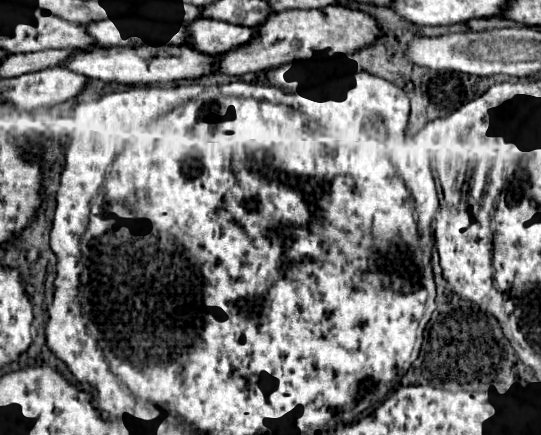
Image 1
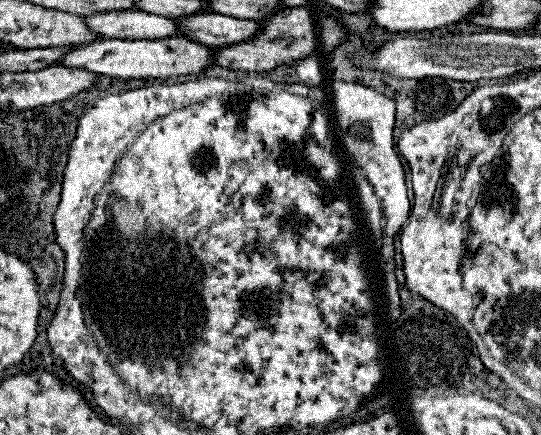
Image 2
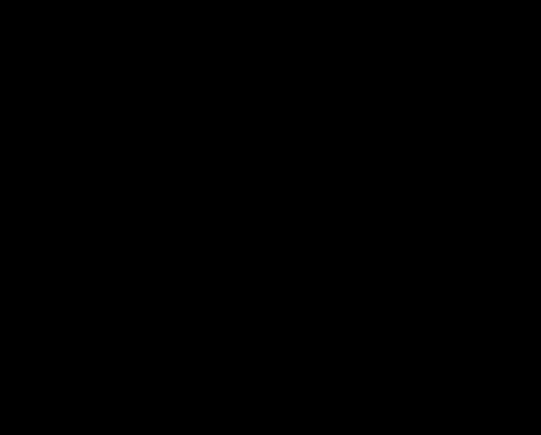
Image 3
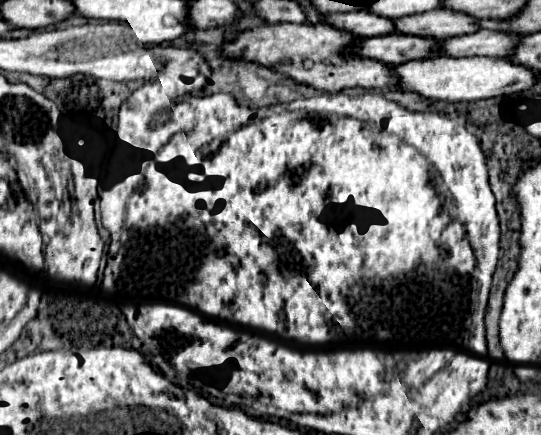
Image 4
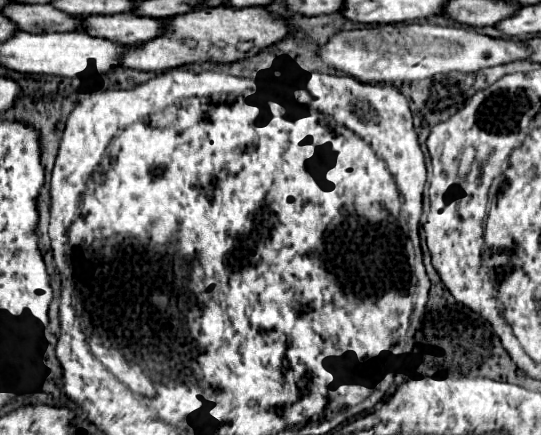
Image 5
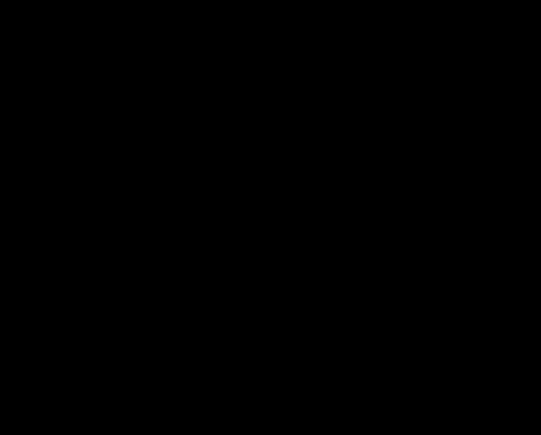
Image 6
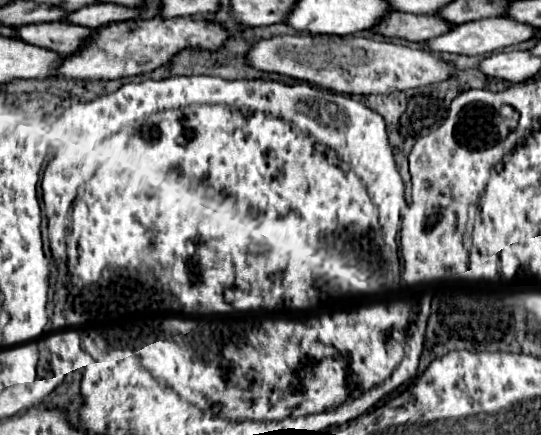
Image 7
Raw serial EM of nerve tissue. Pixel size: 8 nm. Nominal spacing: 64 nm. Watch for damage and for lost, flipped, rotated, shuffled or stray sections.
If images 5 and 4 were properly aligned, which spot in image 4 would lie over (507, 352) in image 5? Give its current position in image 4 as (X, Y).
(31, 314)

